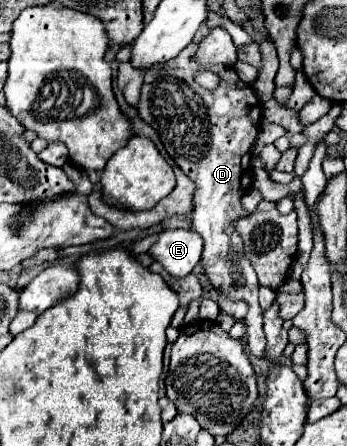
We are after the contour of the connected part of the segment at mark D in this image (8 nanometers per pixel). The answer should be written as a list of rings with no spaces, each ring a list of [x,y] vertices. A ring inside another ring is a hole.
[[[187,45],[169,65],[155,65],[145,71],[145,83],[141,89],[141,103],[137,107],[139,117],[151,125],[169,157],[179,169],[195,183],[193,193],[193,217],[191,231],[203,239],[201,267],[213,289],[221,291],[233,301],[245,301],[249,305],[243,317],[247,325],[247,349],[253,357],[263,359],[265,335],[257,301],[257,275],[243,255],[243,239],[235,229],[235,221],[247,217],[249,211],[241,207],[245,191],[251,189],[252,149],[257,139],[257,121],[261,119],[261,101],[251,93],[251,87],[243,83],[231,67],[215,65],[213,71],[221,77],[221,85],[215,91],[205,91],[197,85],[197,63],[191,59],[197,45]]]

